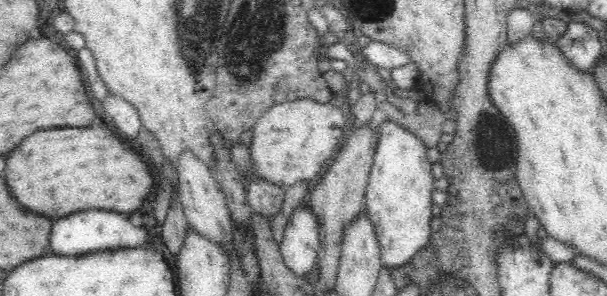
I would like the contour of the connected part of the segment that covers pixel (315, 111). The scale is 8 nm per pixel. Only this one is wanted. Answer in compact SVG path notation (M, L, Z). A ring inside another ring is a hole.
M310 97L274 104L251 128L253 136L249 151L254 171L251 178L268 180L284 188L308 182L318 176L336 154L342 144L340 138L346 121L344 107L320 103Z

